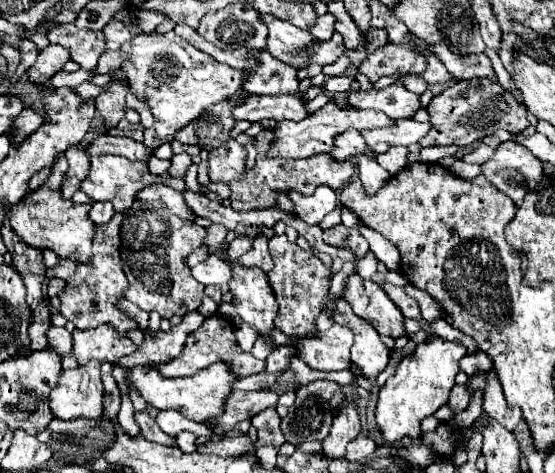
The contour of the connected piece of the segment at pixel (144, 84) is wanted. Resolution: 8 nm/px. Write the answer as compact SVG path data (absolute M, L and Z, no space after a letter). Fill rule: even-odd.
M174 31L166 35L142 33L134 35L132 41L124 43L124 53L130 61L122 65L128 75L130 91L142 99L154 115L154 131L158 139L174 135L178 129L196 119L208 105L224 101L242 91L242 81L246 73L242 69L232 69L214 61L210 55L194 49L186 39L178 37Z

